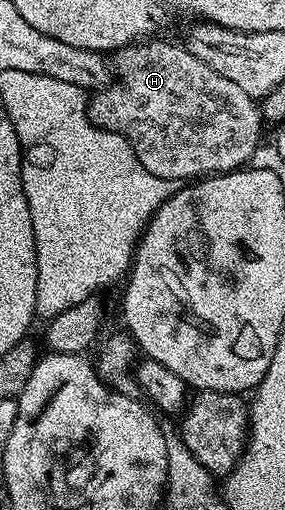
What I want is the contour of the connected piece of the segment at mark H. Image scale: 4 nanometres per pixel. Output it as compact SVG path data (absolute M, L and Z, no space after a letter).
M139 40L132 42L113 55L112 66L116 71L116 80L111 81L109 86L97 91L89 99L88 113L91 122L96 126L103 126L105 130L117 130L119 134L123 134L128 140L128 144L132 144L140 164L144 164L144 168L148 168L148 172L152 172L152 176L160 176L171 180L179 180L178 178L186 178L182 180L198 180L203 176L228 174L231 170L243 169L249 163L246 161L257 152L258 141L262 138L264 119L259 103L252 96L248 96L248 92L243 92L237 84L232 84L232 80L228 80L225 76L220 76L220 72L212 72L212 68L208 68L208 64L204 64L204 60L196 60L196 56L192 56L192 52L186 49L185 45L178 43L177 46L174 42L150 41Z

